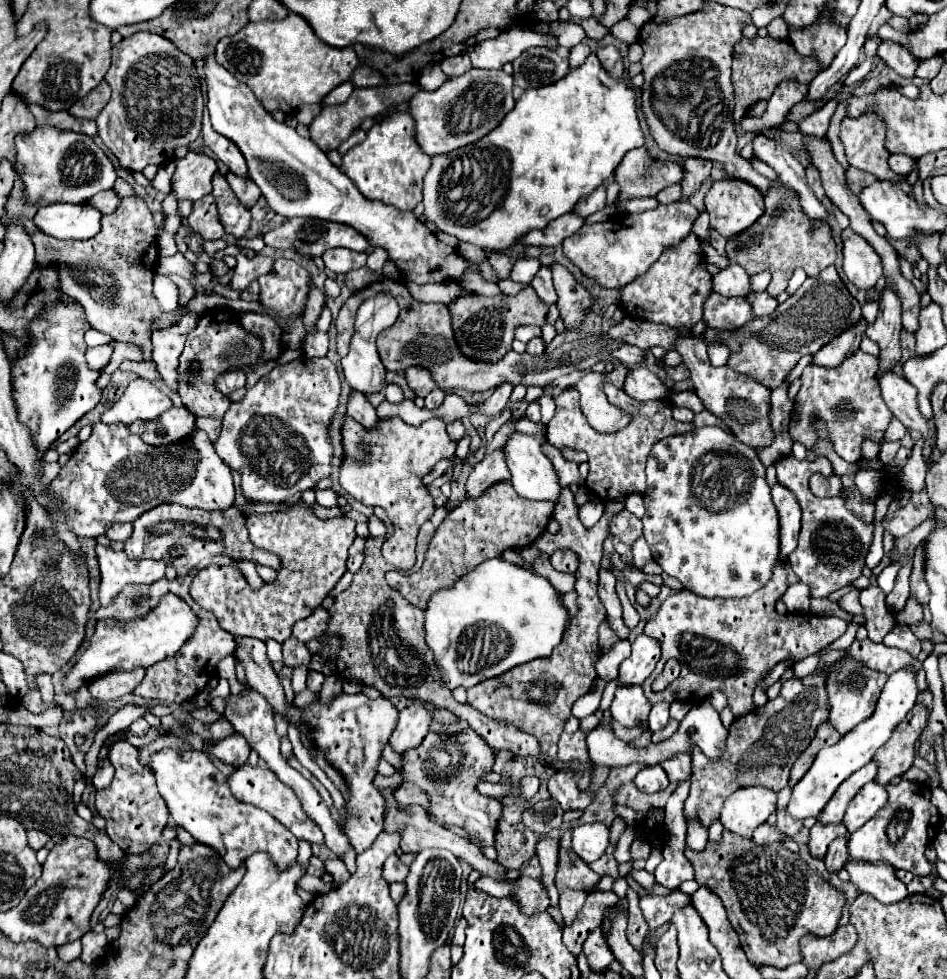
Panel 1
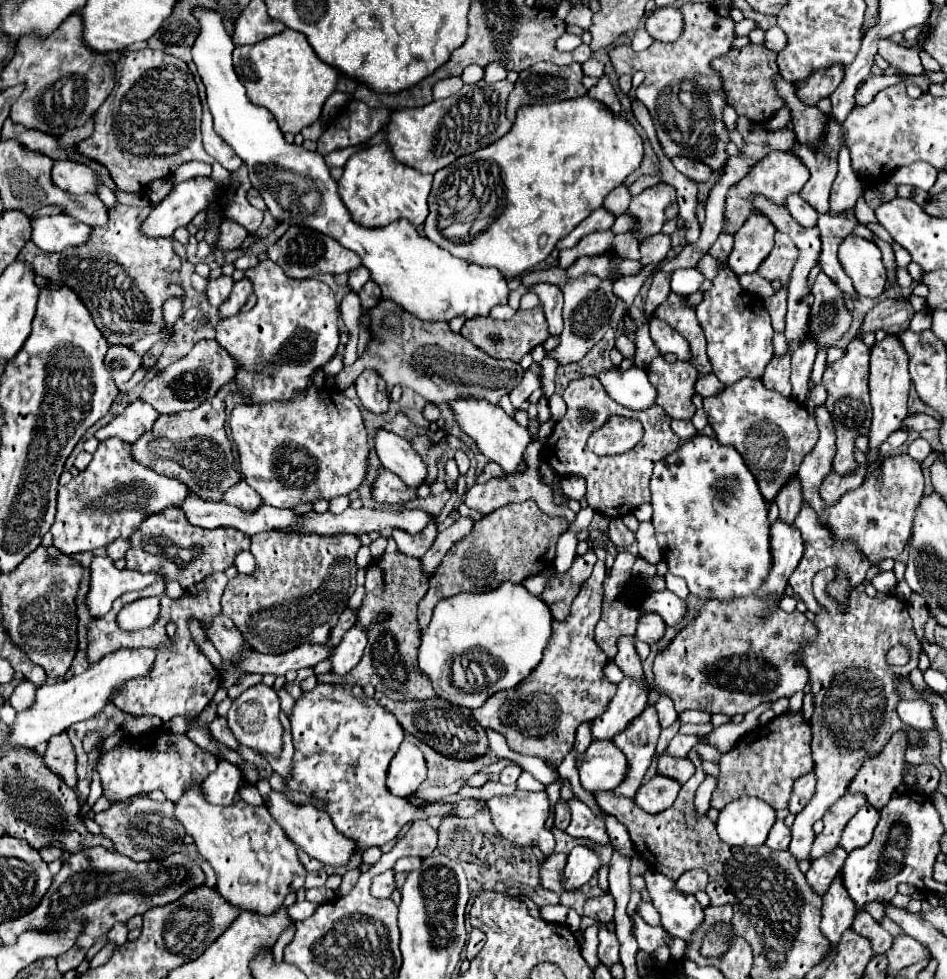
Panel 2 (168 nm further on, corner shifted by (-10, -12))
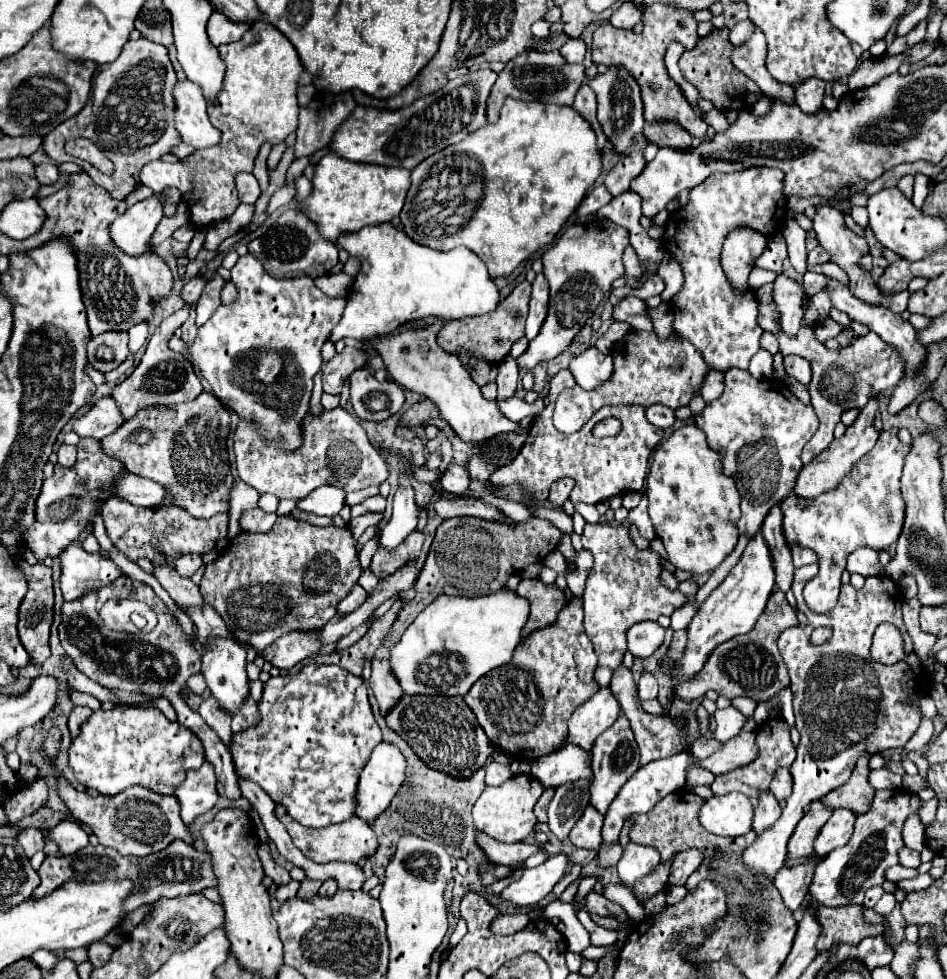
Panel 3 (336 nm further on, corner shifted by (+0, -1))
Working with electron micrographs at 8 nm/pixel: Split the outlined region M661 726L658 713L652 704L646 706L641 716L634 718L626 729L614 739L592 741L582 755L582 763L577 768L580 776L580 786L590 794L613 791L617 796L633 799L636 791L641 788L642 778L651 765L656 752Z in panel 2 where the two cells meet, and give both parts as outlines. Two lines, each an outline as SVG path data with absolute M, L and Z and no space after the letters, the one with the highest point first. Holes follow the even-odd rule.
M649 704L641 716L634 718L624 731L611 740L614 746L624 753L629 764L625 779L614 788L613 792L617 796L633 799L636 791L641 788L642 778L654 758L660 733L658 713L653 705Z
M610 740L592 741L582 755L582 763L577 768L580 786L590 794L614 791L626 777L629 764L624 753Z

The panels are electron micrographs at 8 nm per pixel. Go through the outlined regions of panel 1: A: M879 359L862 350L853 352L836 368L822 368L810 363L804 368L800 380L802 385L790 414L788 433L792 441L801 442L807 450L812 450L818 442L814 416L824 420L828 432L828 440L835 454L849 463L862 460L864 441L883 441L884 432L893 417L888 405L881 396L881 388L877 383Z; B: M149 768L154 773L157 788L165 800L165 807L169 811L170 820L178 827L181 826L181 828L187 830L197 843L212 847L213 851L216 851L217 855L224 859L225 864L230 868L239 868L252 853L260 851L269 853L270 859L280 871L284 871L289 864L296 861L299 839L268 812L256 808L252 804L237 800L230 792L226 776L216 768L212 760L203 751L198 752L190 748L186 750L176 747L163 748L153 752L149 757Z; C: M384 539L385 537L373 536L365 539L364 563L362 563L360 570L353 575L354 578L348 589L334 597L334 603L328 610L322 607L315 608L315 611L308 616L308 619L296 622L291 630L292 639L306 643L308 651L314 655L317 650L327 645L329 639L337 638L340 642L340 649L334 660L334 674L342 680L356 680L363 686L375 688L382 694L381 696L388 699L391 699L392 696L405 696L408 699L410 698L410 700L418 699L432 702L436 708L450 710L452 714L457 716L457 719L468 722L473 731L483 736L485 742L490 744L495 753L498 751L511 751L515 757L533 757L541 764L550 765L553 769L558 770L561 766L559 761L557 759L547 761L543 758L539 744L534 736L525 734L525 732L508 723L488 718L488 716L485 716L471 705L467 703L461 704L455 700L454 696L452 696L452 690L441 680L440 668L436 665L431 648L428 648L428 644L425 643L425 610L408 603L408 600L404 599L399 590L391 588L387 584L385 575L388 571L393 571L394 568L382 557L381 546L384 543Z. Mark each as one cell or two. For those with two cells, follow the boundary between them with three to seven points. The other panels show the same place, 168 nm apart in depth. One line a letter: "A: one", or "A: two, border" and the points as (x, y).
A: one
B: one
C: two, border (327, 610), (328, 618), (324, 632), (305, 642)

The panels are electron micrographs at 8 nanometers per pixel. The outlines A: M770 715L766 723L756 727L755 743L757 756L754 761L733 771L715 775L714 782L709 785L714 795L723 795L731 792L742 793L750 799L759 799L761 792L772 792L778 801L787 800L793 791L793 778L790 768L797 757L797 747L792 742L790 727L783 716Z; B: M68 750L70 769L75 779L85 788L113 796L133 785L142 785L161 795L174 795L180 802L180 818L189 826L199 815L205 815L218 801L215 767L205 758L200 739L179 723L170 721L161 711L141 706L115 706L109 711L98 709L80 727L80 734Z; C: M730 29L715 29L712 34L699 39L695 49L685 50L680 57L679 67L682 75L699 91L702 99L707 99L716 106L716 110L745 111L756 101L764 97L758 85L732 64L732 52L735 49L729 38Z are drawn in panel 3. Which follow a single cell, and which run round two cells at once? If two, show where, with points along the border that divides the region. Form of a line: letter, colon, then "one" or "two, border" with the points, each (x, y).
A: two, border (788, 768), (781, 766), (773, 773), (769, 782), (769, 791)
B: two, border (206, 761), (198, 767), (190, 769), (173, 794)
C: one

